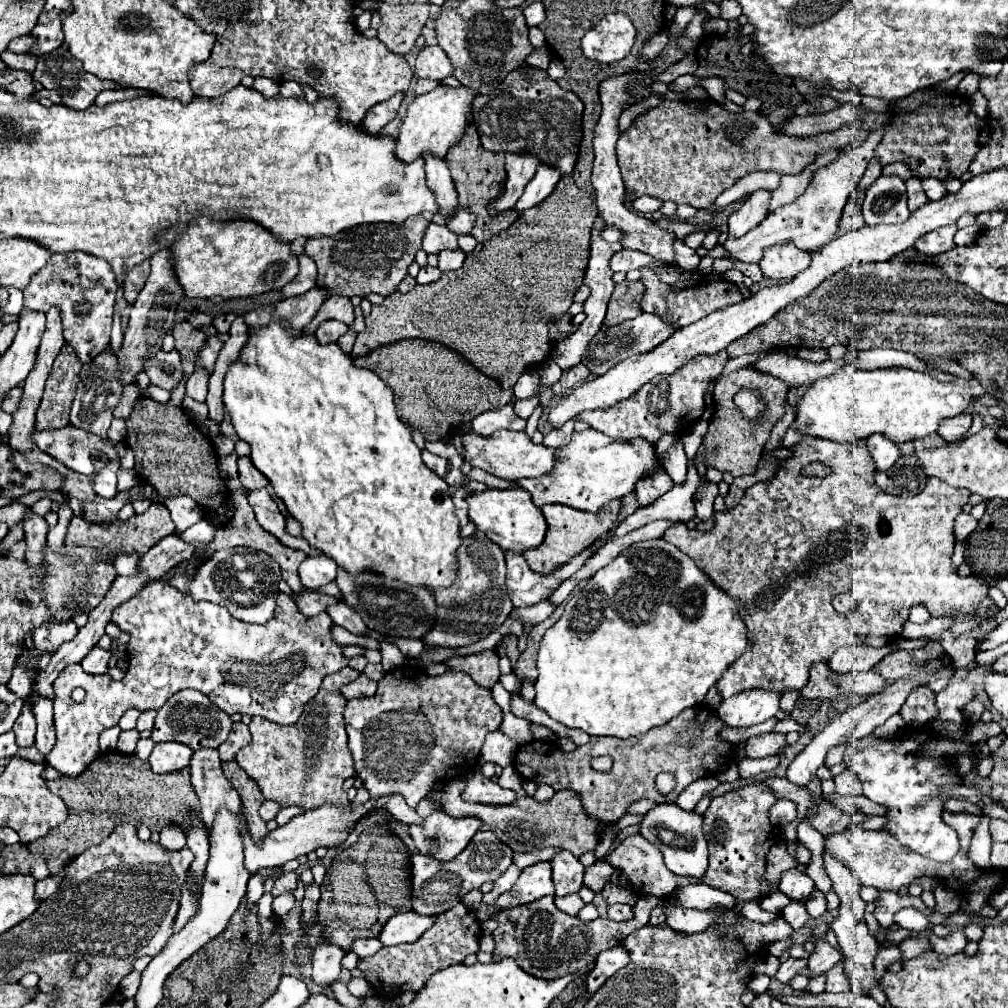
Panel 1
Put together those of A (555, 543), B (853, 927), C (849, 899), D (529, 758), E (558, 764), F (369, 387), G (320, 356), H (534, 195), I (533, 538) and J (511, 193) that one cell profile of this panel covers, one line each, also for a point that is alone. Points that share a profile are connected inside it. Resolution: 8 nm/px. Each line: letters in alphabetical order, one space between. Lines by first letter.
A
B C
D E
F G
H
I
J

